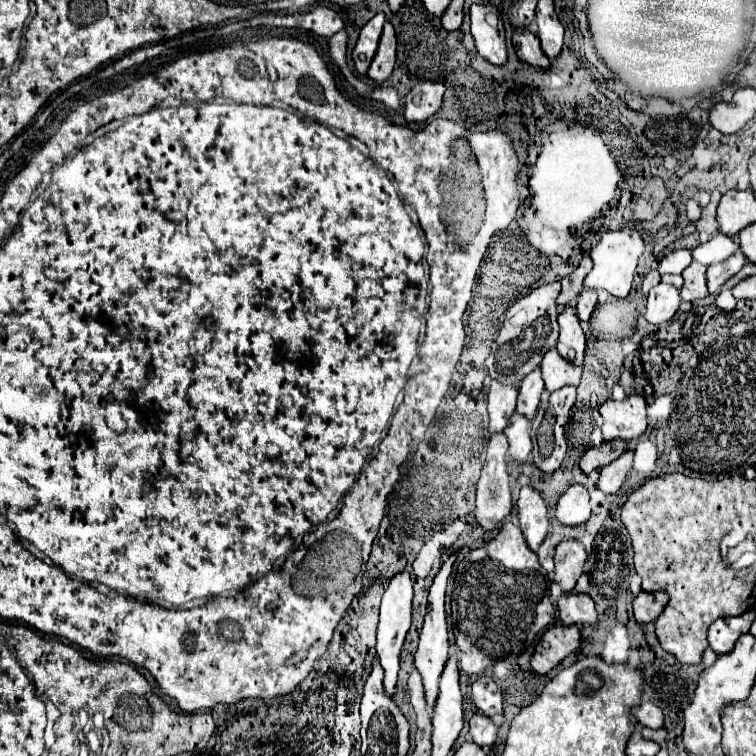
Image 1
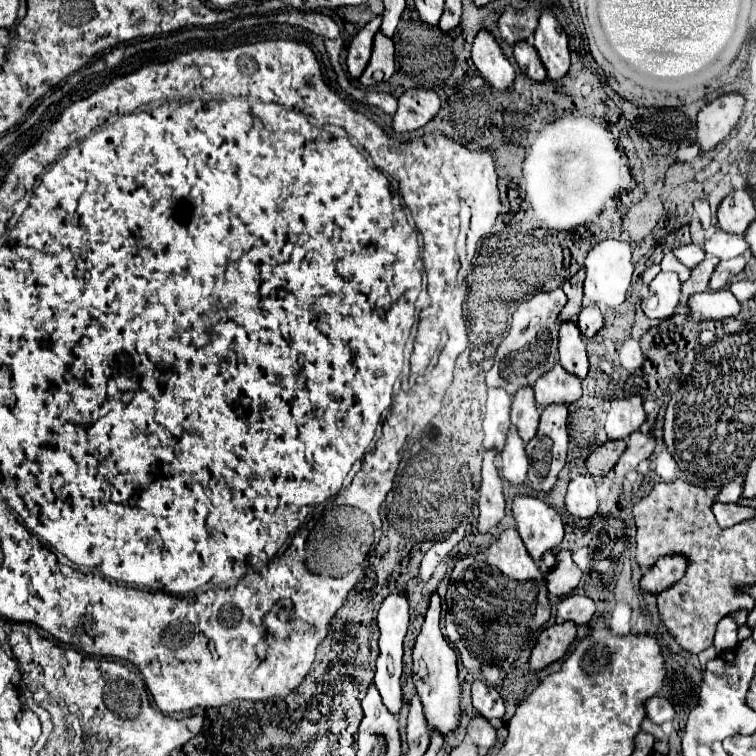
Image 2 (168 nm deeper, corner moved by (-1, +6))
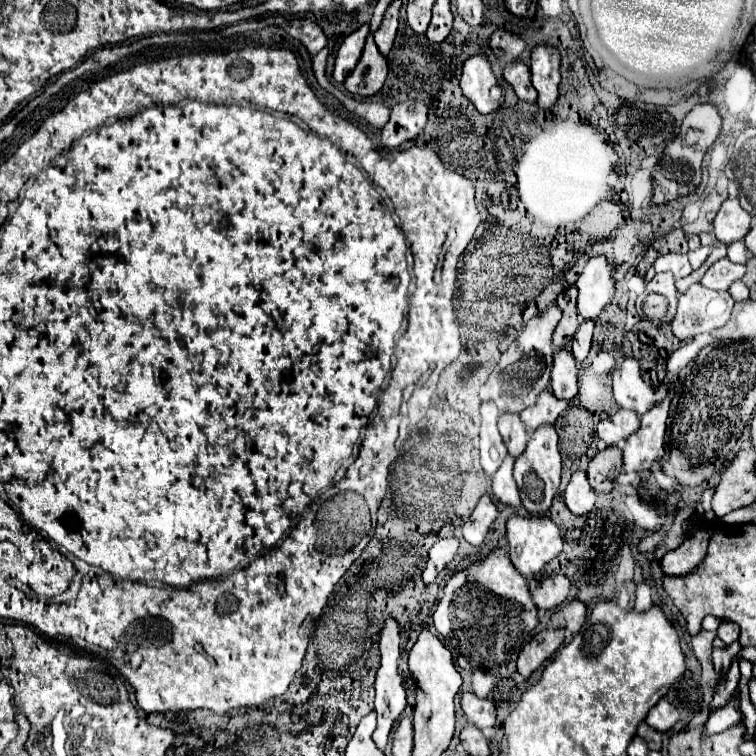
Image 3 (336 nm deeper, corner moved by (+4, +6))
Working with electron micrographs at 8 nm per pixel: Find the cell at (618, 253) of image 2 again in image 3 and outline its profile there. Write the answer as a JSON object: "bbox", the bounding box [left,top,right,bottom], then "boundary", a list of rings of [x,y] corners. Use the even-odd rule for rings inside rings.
{"bbox":[577,256,615,320],"boundary":[[[607,256],[589,258],[577,280],[577,288],[579,288],[579,296],[577,296],[579,314],[583,318],[595,320],[615,294],[613,266],[607,260]]]}

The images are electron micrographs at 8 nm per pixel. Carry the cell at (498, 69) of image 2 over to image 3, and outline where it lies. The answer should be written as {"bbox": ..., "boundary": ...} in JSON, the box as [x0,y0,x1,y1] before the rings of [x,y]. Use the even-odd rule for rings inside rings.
{"bbox":[461,52,505,114],"boundary":[[[475,52],[465,60],[461,74],[461,90],[481,114],[497,110],[505,100],[503,88],[499,86],[485,52]]]}

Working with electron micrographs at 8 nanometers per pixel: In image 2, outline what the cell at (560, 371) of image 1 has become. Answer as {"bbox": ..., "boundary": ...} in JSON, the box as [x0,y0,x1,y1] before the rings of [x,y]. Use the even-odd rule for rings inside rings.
{"bbox":[534,364,582,410],"boundary":[[[560,364],[546,372],[534,384],[534,400],[538,410],[544,410],[552,404],[572,404],[582,396],[582,380],[576,380],[570,372],[564,372]]]}

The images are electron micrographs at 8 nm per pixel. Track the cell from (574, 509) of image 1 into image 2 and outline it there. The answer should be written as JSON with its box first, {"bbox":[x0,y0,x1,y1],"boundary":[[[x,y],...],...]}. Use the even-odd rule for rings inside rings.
{"bbox":[566,476,598,518],"boundary":[[[576,476],[568,484],[566,510],[576,518],[590,518],[598,512],[596,484],[592,476]]]}

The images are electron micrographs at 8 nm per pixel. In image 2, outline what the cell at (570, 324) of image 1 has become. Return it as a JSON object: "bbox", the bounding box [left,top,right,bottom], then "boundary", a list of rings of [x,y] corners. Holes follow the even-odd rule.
{"bbox":[558,322,588,378],"boundary":[[[576,322],[562,324],[558,352],[560,352],[560,364],[566,372],[570,372],[578,378],[586,378],[586,374],[588,374],[586,346],[584,346],[584,340],[580,336]]]}

